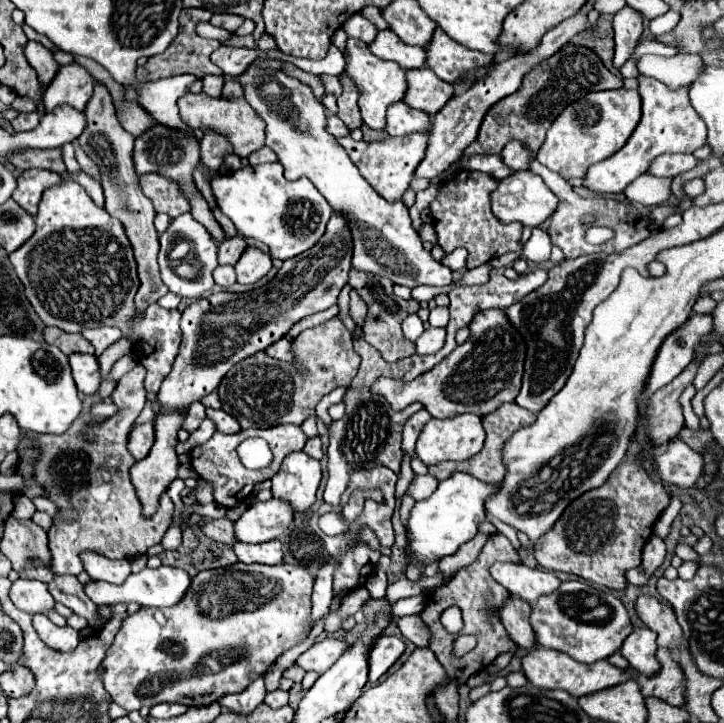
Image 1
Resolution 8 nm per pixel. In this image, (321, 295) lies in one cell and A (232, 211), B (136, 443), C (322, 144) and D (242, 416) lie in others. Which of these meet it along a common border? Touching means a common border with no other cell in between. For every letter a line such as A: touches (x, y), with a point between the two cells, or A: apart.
A: touches (314, 243)
B: touches (153, 442)
C: touches (349, 233)
D: touches (235, 362)

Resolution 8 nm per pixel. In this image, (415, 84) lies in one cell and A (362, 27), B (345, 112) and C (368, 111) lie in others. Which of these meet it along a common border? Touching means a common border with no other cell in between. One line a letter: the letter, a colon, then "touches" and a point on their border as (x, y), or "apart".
A: apart
B: apart
C: touches (406, 85)

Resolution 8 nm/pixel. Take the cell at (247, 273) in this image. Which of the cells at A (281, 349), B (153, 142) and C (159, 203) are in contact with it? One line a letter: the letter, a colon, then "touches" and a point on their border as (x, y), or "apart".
A: apart
B: apart
C: apart

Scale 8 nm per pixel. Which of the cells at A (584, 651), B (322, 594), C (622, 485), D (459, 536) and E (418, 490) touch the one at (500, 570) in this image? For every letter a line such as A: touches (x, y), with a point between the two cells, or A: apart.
A: touches (547, 593)
B: apart
C: touches (546, 569)
D: apart
E: apart

